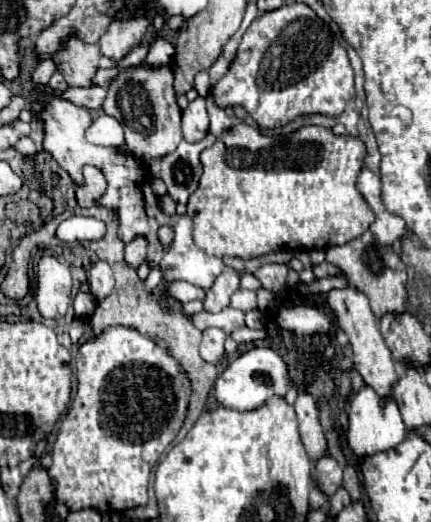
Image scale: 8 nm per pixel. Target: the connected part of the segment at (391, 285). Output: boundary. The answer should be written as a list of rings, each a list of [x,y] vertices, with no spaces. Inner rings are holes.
[[[368,230],[344,246],[330,246],[326,250],[326,260],[334,266],[340,266],[348,276],[348,284],[368,296],[372,312],[378,320],[388,312],[394,314],[406,312],[406,300],[408,300],[406,286],[404,286],[406,266],[402,264],[400,256],[392,248],[380,246]]]

